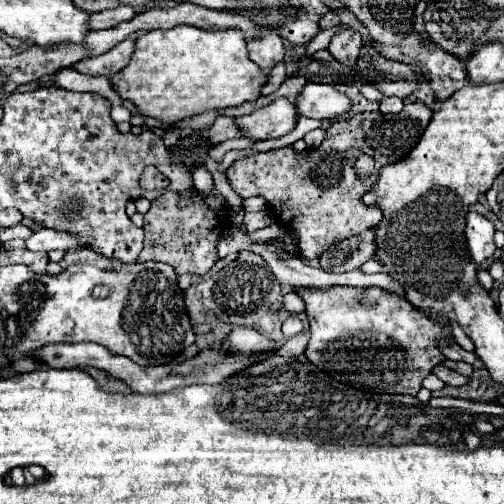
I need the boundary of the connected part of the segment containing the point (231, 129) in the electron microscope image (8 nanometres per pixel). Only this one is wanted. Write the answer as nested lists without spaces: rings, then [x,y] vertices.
[[[220,116],[208,130],[200,132],[204,134],[204,138],[208,138],[212,144],[220,144],[224,140],[230,140],[230,138],[238,138],[240,134],[244,134],[238,124],[234,122],[234,118],[230,116]]]

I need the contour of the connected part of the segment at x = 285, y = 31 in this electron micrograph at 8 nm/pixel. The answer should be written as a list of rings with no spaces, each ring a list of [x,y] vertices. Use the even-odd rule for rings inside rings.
[[[300,16],[292,22],[286,22],[280,28],[280,36],[292,44],[308,44],[318,32],[320,32],[318,22],[306,18],[306,16]]]

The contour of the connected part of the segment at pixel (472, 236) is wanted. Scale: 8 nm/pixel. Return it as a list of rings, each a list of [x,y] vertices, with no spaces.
[[[468,212],[466,214],[466,226],[464,226],[464,242],[468,246],[468,252],[470,252],[470,258],[476,266],[480,266],[486,258],[490,258],[496,250],[496,244],[494,244],[494,224],[478,214],[478,212]]]

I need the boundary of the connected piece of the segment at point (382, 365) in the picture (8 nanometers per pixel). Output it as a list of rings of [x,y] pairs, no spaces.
[[[332,286],[304,288],[300,296],[306,302],[306,314],[310,322],[310,342],[306,346],[306,358],[342,384],[378,394],[416,396],[416,392],[422,388],[424,376],[428,376],[430,370],[444,360],[436,344],[436,340],[442,336],[440,326],[434,324],[424,312],[420,312],[408,300],[396,294],[384,292],[380,288]]]

